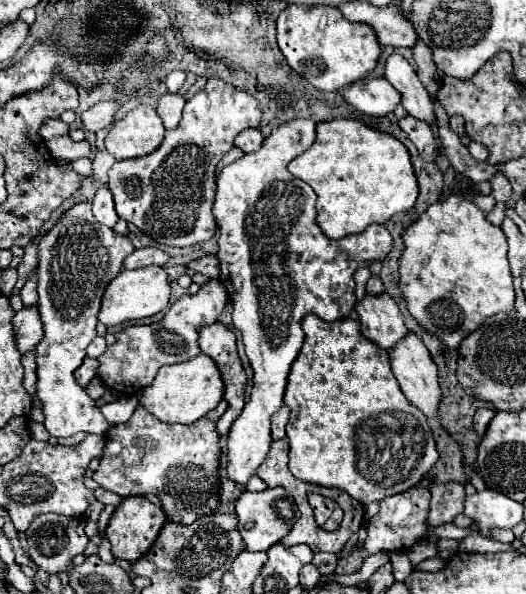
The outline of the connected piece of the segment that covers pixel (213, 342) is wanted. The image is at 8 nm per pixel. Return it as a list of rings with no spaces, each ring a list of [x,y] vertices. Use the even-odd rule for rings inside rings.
[[[220,321],[204,327],[200,331],[200,349],[212,357],[222,373],[224,385],[226,385],[226,393],[224,399],[228,401],[228,409],[226,413],[220,417],[220,421],[216,423],[216,433],[220,437],[224,437],[224,433],[228,433],[230,425],[234,423],[234,419],[238,417],[238,413],[244,407],[244,393],[246,393],[246,373],[242,369],[240,357],[236,353],[236,337],[234,333],[222,325]]]

